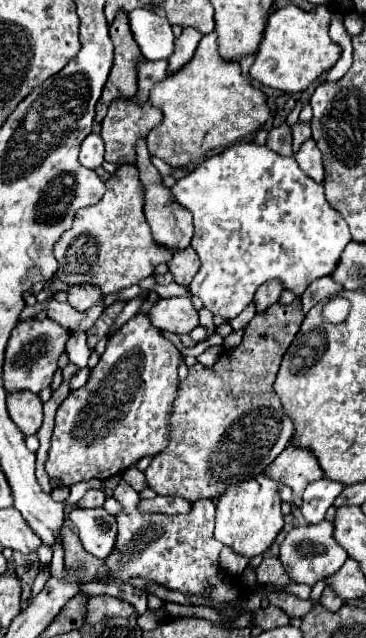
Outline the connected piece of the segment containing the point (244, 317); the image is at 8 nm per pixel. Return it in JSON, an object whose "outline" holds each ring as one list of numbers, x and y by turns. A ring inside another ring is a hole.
{"outline":[[250,303,250,307,246,309,246,311,242,311,236,319,232,319,230,321,230,327,234,329,234,331,240,331,240,329,244,329,248,323,250,323,250,319,256,315,256,307,254,307,254,303]]}

